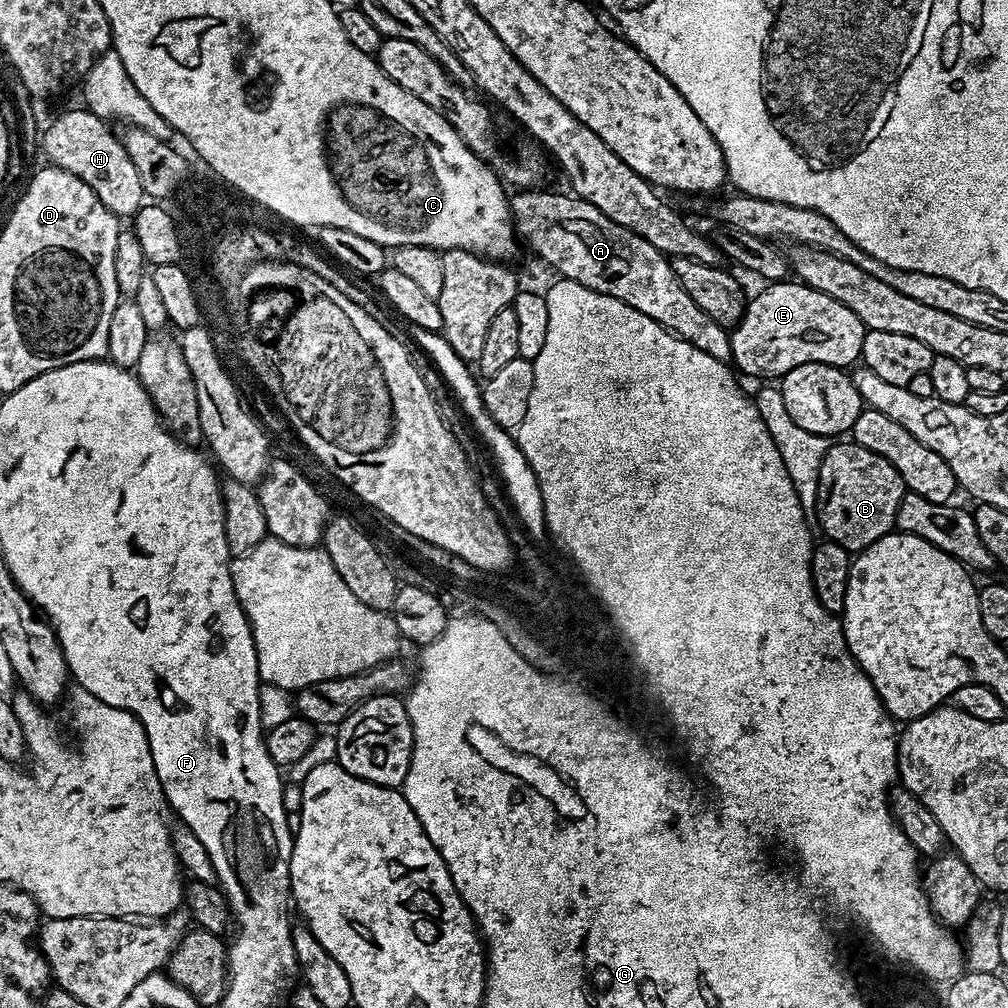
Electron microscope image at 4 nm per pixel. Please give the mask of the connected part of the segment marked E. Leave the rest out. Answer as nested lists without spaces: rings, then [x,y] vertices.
[[[797,280],[773,281],[764,288],[747,301],[743,318],[730,334],[731,361],[742,374],[744,372],[752,376],[760,374],[780,378],[800,365],[826,364],[847,369],[851,367],[850,364],[855,365],[861,359],[865,326],[852,310],[847,309],[837,299]]]

